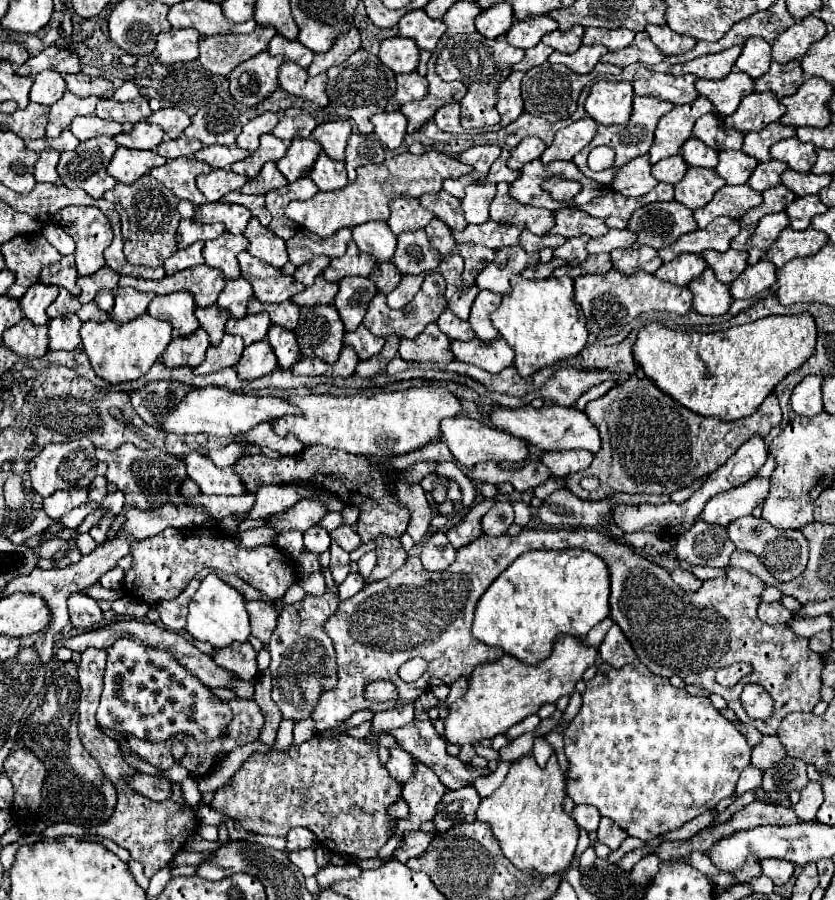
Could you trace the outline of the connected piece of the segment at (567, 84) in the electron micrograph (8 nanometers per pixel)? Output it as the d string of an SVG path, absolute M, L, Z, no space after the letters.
M545 61L543 65L533 67L531 71L527 71L525 77L523 77L523 103L525 103L525 111L531 113L531 115L547 119L549 123L567 119L569 115L575 113L577 99L579 99L579 95L581 95L581 91L583 91L583 87L587 83L593 83L595 79L605 77L605 75L619 75L619 73L621 73L619 67L609 65L609 63L601 63L601 61L587 75L579 75L579 73L573 73L571 69L567 69L565 65L553 65L549 61Z

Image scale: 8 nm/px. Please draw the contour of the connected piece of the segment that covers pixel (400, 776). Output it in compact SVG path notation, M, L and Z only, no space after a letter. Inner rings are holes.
M399 745L389 747L389 761L385 767L393 775L393 779L405 783L413 775L413 757L409 757L409 753L403 751Z

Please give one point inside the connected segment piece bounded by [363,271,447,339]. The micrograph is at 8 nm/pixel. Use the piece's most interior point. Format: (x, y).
(427, 305)

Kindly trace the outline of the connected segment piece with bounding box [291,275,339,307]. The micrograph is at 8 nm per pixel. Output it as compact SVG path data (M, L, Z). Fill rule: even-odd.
M319 275L315 279L315 283L311 287L307 287L305 291L293 295L293 303L297 305L319 305L319 303L333 303L333 297L335 293L339 291L339 285L337 283L329 283L325 281L323 275Z

